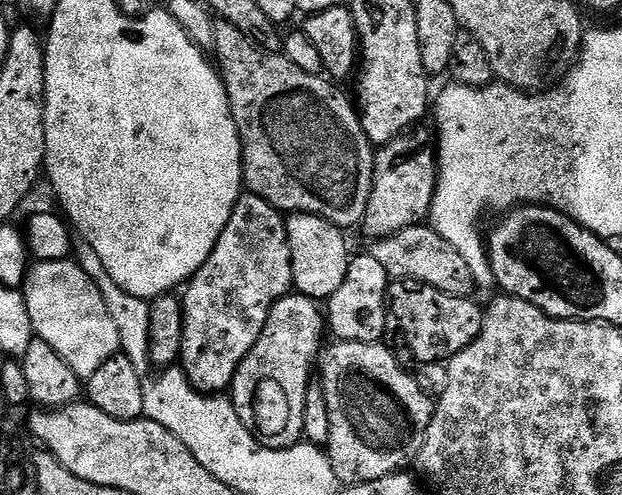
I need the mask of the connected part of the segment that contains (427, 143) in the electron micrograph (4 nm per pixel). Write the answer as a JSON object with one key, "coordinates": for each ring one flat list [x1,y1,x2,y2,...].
{"coordinates":[[421,125,376,148,371,197,367,201,367,213,360,224,369,234,370,240,386,239,428,220,437,188,437,157,434,147,434,132]]}

